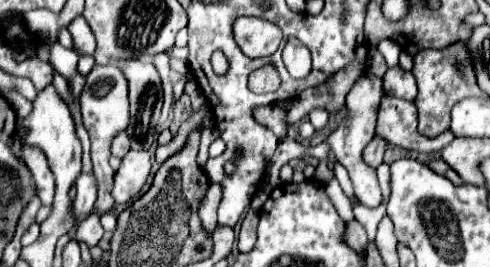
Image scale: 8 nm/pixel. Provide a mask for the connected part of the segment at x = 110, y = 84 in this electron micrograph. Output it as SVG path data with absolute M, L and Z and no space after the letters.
M110 63L110 65L96 65L90 75L86 77L86 87L80 95L80 105L82 105L82 119L84 119L84 127L90 135L92 141L92 165L98 177L98 201L96 201L96 209L98 211L108 211L114 205L112 199L112 185L114 185L114 171L108 163L110 159L110 145L114 141L114 137L120 131L126 131L128 123L130 123L130 111L128 111L128 81L124 79L124 73L120 71L118 65Z

